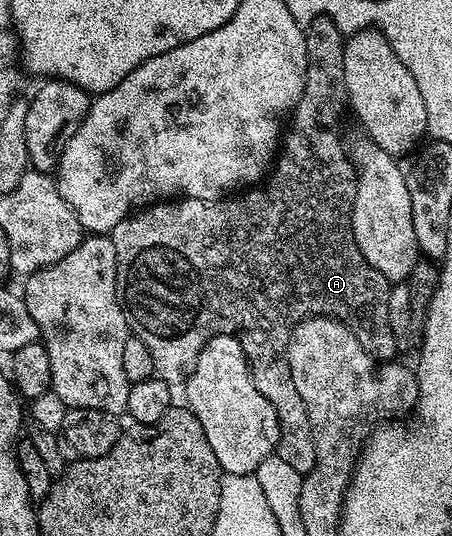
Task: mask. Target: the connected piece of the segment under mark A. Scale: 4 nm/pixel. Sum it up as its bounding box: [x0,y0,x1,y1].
[111,16,399,474]

